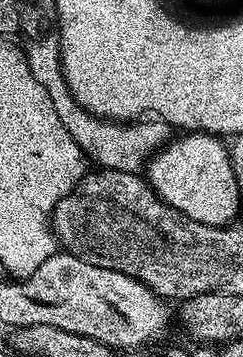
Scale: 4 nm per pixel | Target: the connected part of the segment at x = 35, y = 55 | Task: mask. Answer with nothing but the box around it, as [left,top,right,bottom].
[20,16,173,173]

